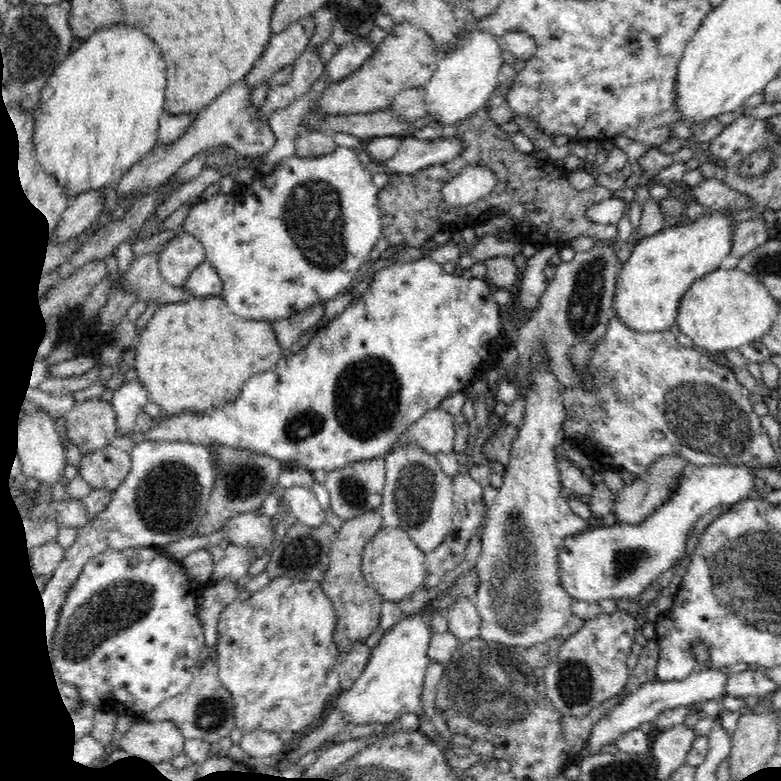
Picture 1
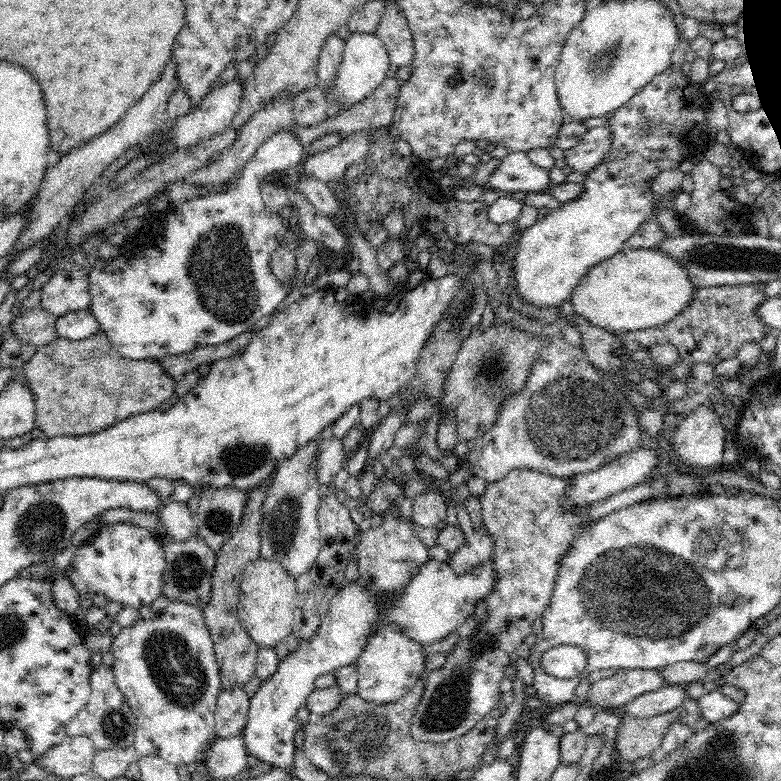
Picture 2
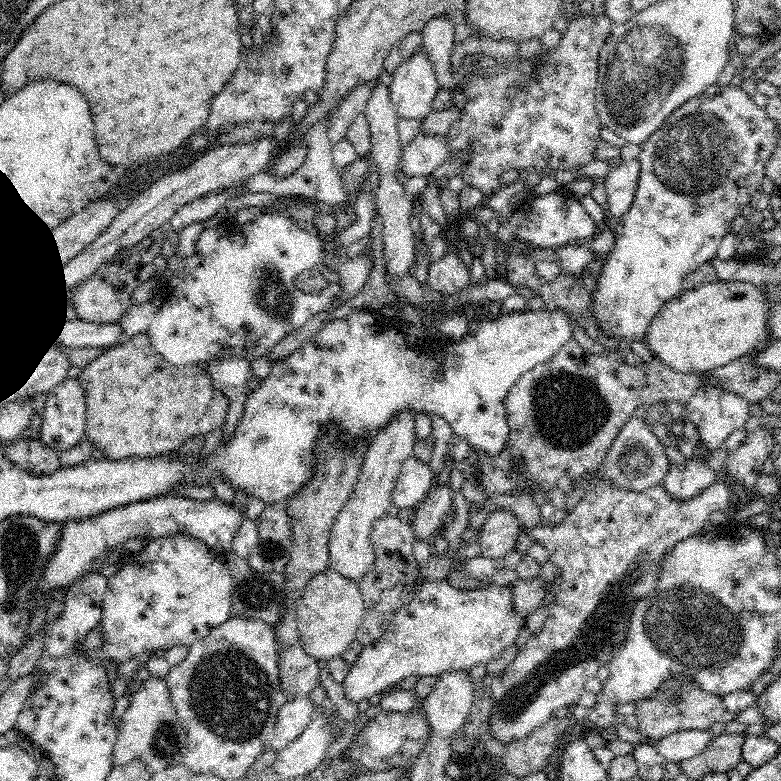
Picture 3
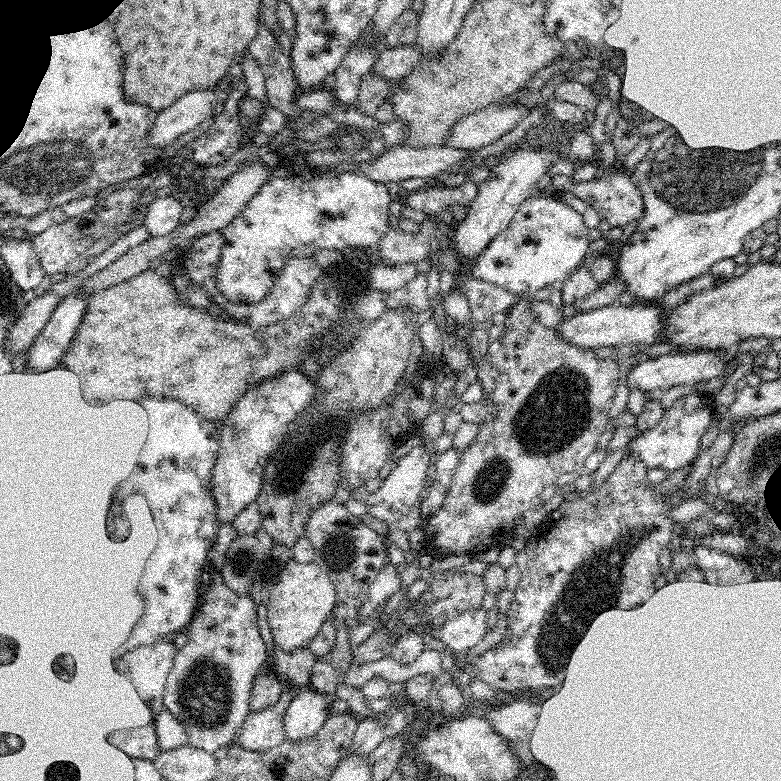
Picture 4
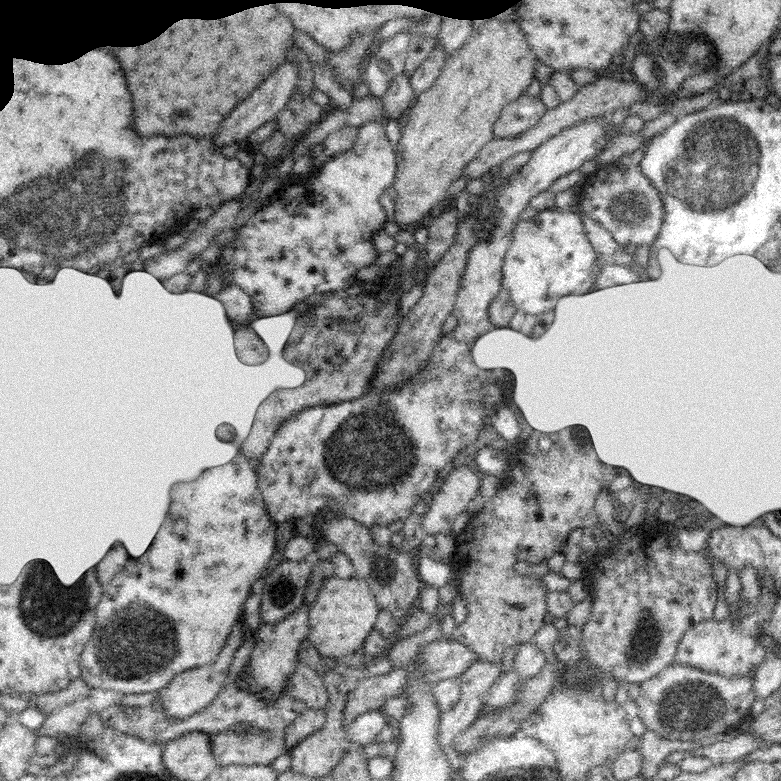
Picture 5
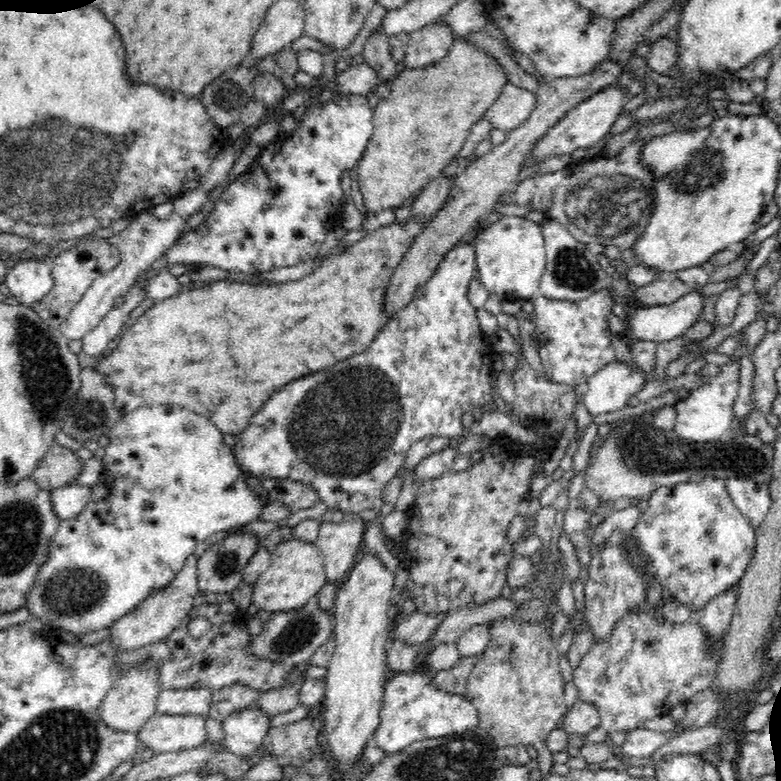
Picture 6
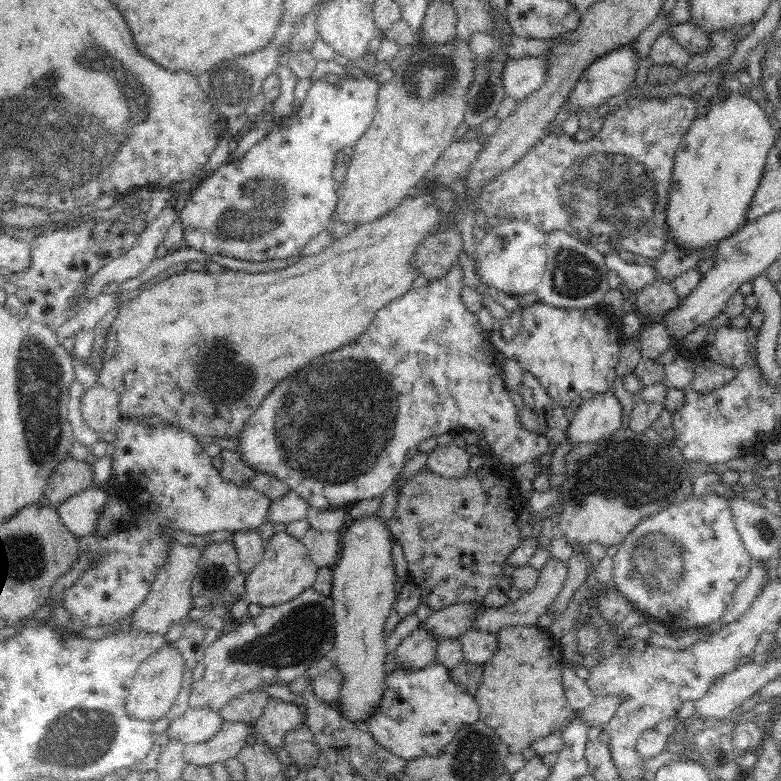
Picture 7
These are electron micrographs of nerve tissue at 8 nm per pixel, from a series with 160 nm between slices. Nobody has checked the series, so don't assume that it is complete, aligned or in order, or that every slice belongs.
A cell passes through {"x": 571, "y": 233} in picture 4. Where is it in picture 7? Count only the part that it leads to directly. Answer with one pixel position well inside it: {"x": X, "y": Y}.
{"x": 513, "y": 256}

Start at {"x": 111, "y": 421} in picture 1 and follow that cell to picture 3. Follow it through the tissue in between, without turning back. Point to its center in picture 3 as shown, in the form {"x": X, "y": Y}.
{"x": 32, "y": 456}

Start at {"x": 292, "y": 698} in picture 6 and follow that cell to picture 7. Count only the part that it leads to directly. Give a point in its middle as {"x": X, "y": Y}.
{"x": 281, "y": 717}

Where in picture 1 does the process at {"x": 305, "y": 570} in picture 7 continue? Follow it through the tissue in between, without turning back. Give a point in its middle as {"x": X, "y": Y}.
{"x": 390, "y": 562}

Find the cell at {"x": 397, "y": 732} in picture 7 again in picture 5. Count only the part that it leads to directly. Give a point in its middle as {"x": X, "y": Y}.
{"x": 496, "y": 755}

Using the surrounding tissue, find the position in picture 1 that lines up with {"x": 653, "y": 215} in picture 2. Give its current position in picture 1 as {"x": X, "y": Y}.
{"x": 762, "y": 220}

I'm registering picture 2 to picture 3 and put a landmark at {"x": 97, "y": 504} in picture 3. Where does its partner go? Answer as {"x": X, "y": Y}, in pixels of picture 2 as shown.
{"x": 46, "y": 479}

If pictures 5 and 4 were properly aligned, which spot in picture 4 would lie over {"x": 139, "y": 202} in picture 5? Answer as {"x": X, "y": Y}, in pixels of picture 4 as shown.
{"x": 122, "y": 153}

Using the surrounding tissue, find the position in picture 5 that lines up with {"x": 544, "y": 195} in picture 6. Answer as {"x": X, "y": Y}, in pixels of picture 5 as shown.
{"x": 564, "y": 200}

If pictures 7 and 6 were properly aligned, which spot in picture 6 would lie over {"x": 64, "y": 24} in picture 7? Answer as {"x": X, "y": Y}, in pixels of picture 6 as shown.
{"x": 64, "y": 42}

